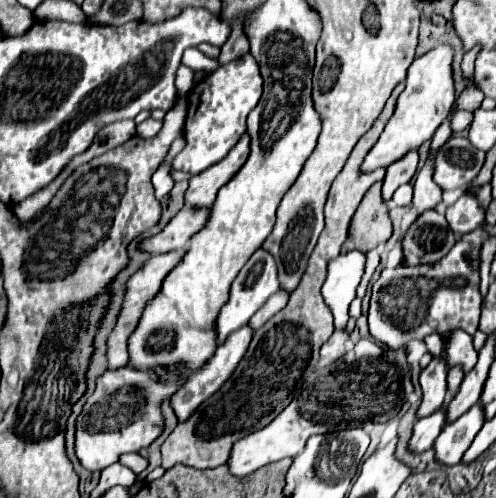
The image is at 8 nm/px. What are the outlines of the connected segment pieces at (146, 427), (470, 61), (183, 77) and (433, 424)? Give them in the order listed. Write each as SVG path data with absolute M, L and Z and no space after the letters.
M117 368L117 370L107 370L97 378L95 392L89 396L89 402L83 406L81 414L75 420L75 454L81 462L81 466L89 472L101 472L109 464L117 462L117 458L125 452L139 452L141 448L149 446L163 430L163 416L159 410L161 400L171 398L171 394L183 384L183 380L175 384L163 384L153 378L153 372L145 370L133 370L133 368Z
M471 50L471 52L467 52L465 56L463 56L463 62L461 62L461 70L463 70L463 80L465 82L469 82L469 80L473 80L473 70L475 70L475 58L477 58L477 52L475 50Z
M180 66L176 73L175 84L179 96L185 96L193 88L194 72L187 66Z
M437 410L433 412L431 416L427 418L421 418L415 422L415 428L413 428L413 436L409 440L409 452L425 452L425 450L431 450L433 448L433 442L437 438L437 432L441 432L445 424L445 410Z

